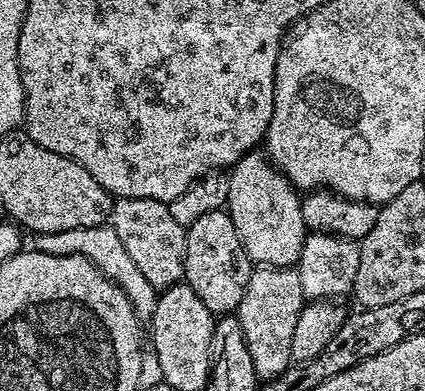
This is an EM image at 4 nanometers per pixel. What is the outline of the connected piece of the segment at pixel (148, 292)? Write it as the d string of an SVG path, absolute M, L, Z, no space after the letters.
M98 224L77 230L61 230L60 232L40 232L34 237L34 251L54 256L84 256L97 270L101 270L108 280L112 280L129 298L135 315L140 318L149 318L153 314L156 302L159 301L159 292L141 274L137 262L125 251L121 238L117 238L117 230L109 226Z

